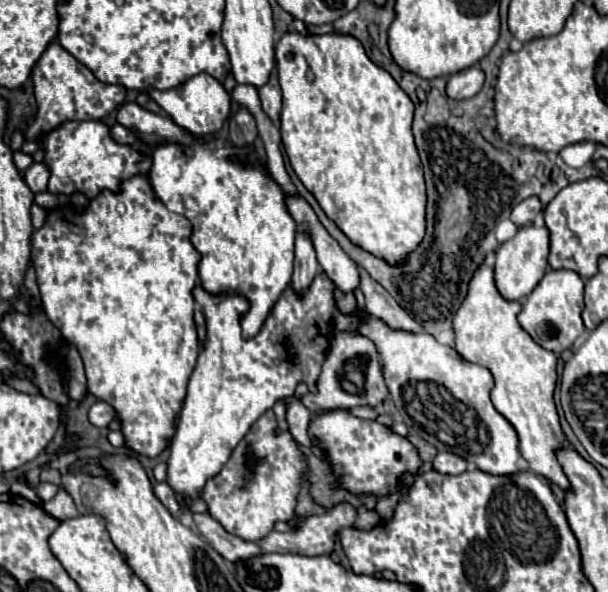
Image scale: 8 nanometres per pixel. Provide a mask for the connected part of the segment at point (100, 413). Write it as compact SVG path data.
M95 401L89 409L89 421L95 427L107 427L109 421L115 417L115 411L111 409L111 405L107 405L105 401Z

